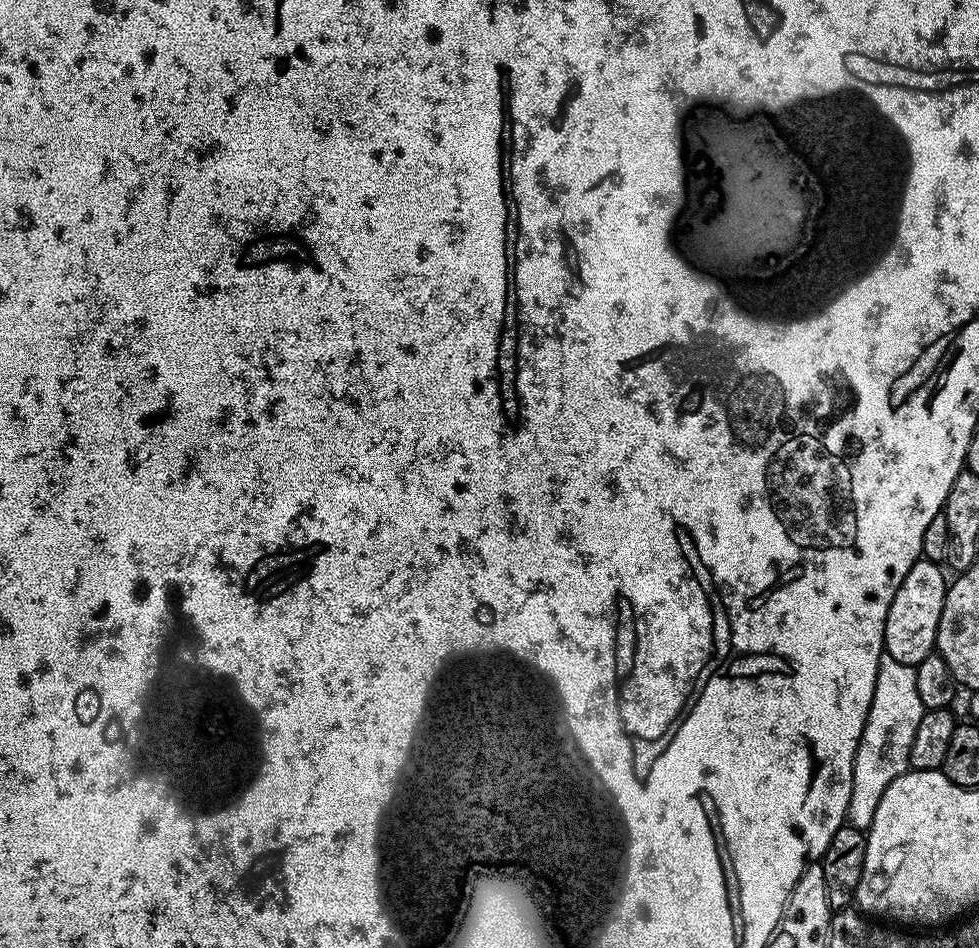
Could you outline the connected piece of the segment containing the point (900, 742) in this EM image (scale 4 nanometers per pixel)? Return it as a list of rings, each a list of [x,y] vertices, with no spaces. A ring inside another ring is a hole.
[[[881,656],[878,674],[874,682],[874,698],[870,702],[870,714],[854,754],[852,771],[852,793],[848,803],[847,823],[854,828],[869,828],[874,822],[874,810],[886,794],[886,786],[902,773],[909,771],[910,746],[914,746],[914,733],[918,722],[922,722],[925,709],[922,698],[918,698],[916,669],[897,659]]]

